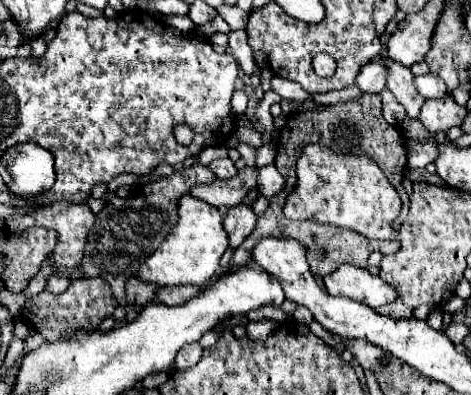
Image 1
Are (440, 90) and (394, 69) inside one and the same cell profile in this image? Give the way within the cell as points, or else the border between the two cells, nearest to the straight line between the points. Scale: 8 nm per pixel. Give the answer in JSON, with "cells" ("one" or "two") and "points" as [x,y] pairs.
{"cells":"two","points":[[415,76],[415,87],[418,89],[418,92],[420,92],[420,94],[424,96],[425,99]]}

